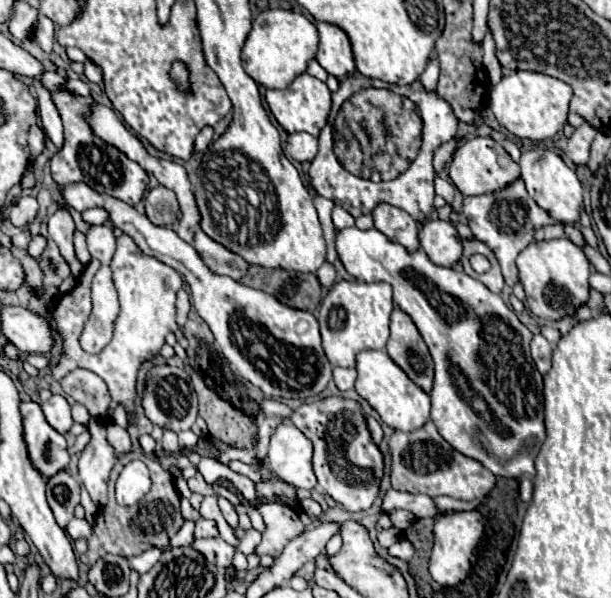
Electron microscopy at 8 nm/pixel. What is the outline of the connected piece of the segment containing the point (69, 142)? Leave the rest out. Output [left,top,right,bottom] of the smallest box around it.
[51,93,149,205]

